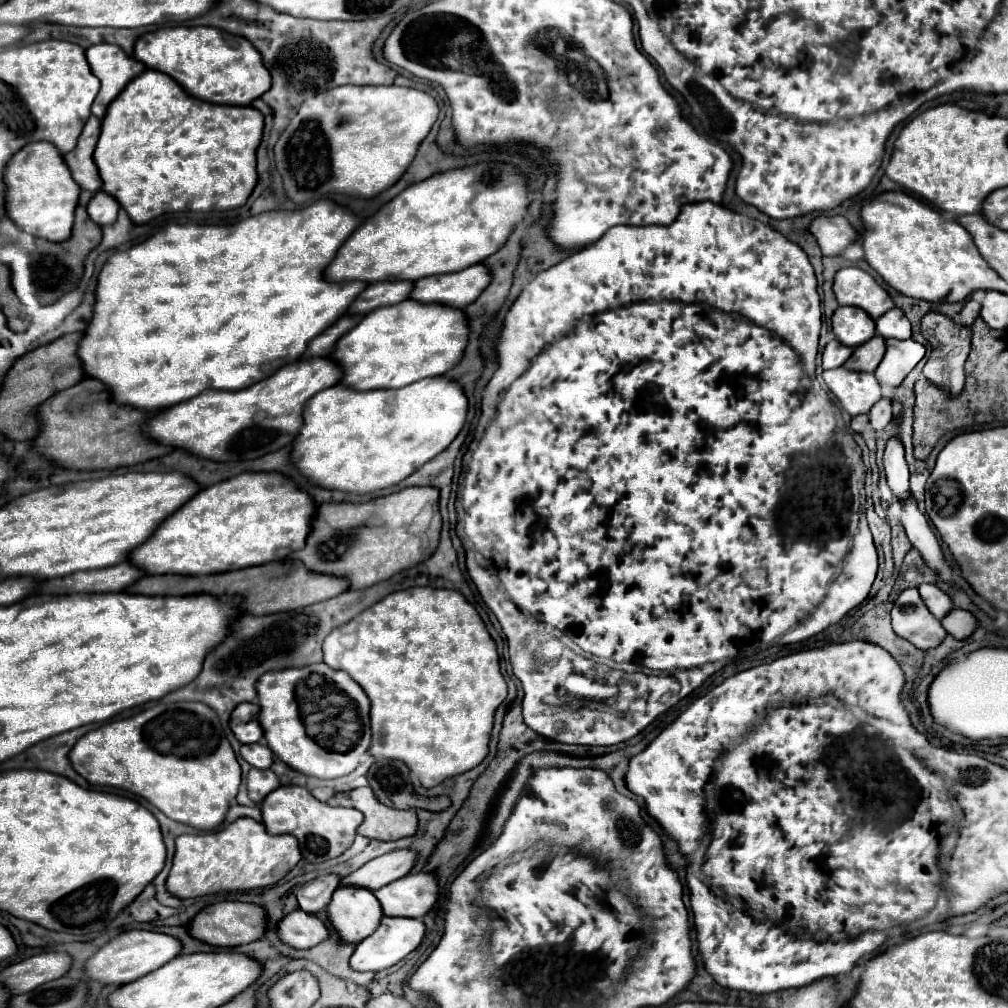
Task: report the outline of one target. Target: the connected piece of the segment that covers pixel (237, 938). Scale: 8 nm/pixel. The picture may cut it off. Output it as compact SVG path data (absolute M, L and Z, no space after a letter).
M220 901L202 909L190 923L190 935L220 947L238 947L244 943L252 943L266 933L268 913L262 905L256 903L242 903L242 901Z

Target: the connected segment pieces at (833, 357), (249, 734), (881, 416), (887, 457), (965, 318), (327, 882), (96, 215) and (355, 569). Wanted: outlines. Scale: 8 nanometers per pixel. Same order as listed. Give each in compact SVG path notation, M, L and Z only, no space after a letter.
M830 341L826 347L824 347L824 353L822 353L822 367L824 369L836 369L836 367L842 367L846 363L846 359L850 357L852 349L838 343L838 341Z
M242 703L232 711L230 729L240 743L258 743L264 735L258 723L260 707L256 703Z
M882 397L872 411L868 413L870 417L870 425L874 431L882 431L890 421L892 421L892 399L890 397Z
M892 435L886 443L884 451L884 469L888 477L888 485L896 499L904 499L910 495L908 487L908 465L904 459L904 445L898 435Z
M968 301L964 305L964 309L958 313L958 323L968 327L968 325L974 323L974 319L978 317L978 313L980 313L980 303L978 301Z
M324 873L324 875L318 875L316 879L308 881L306 885L302 885L298 889L300 909L304 909L308 913L318 913L318 911L326 909L332 893L338 889L338 881L342 881L340 875Z
M100 191L100 193L88 203L88 215L90 215L92 221L98 223L100 227L116 223L118 209L120 209L118 201L114 201L114 197L110 197L110 195L104 193L104 191Z
M406 487L366 503L324 503L318 507L306 547L288 559L304 561L310 571L344 575L350 579L350 589L390 579L434 555L442 527L438 497L436 487Z

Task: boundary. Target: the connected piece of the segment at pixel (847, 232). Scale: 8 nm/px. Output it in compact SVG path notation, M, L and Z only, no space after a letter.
M842 215L816 217L810 225L810 231L818 239L818 245L824 255L840 255L848 245L858 239L858 231Z

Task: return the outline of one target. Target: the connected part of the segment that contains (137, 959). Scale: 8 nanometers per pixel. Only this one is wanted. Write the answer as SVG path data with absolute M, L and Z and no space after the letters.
M132 929L124 931L118 937L114 937L110 943L106 943L90 961L88 961L88 975L92 979L104 981L104 983L116 983L116 985L126 985L132 983L144 975L148 975L154 969L160 969L168 961L176 959L182 951L182 943L166 933L158 931L146 931L146 929Z

